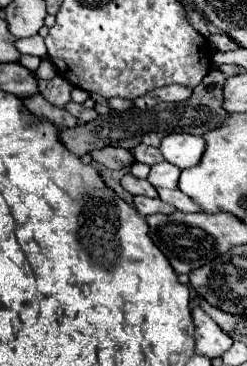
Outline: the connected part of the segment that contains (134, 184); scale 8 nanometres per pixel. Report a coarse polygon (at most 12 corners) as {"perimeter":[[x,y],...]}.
{"perimeter":[[131,173],[121,185],[131,195],[157,197],[157,189],[147,179],[137,179]]}

